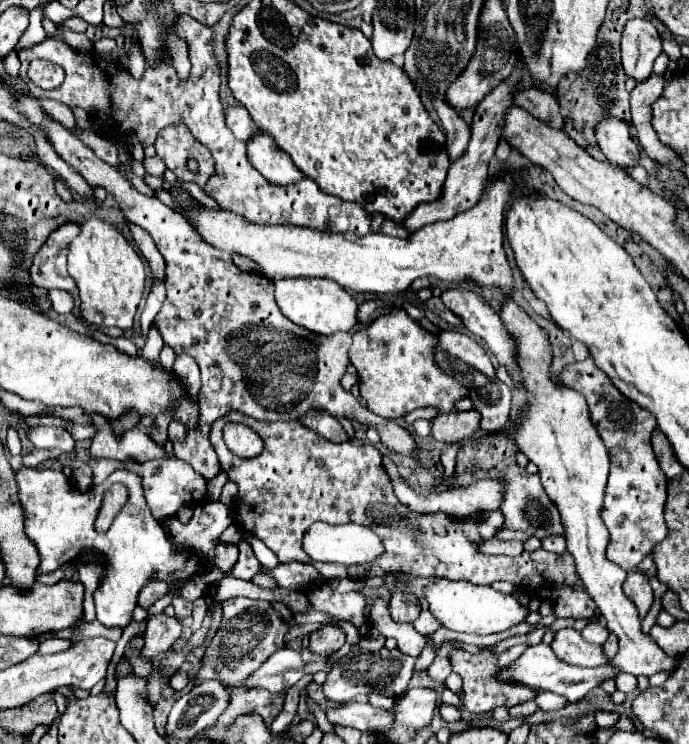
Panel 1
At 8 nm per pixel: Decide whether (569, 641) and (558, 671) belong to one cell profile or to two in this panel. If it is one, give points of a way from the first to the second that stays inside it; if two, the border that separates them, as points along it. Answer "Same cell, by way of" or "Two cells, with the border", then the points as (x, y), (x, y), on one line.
Two cells, with the border (551, 644), (556, 656), (561, 661), (572, 666), (596, 668), (596, 666), (602, 666), (602, 664), (610, 662)

